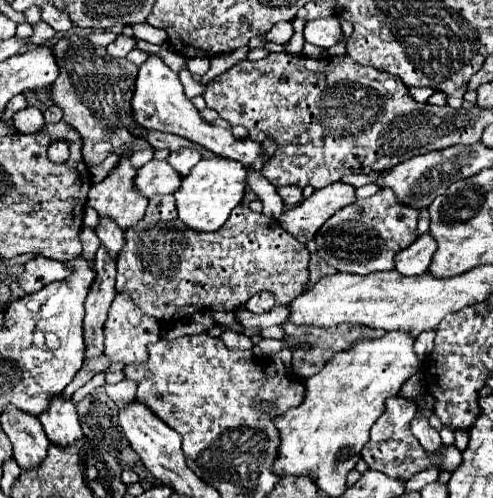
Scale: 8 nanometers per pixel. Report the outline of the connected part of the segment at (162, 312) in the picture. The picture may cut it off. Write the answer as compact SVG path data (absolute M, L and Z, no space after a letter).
M152 196L150 202L148 202L148 208L146 208L144 218L142 218L136 226L132 226L130 230L126 230L126 232L124 232L124 238L126 238L126 246L122 248L122 254L118 256L118 264L116 264L116 268L118 268L116 292L120 292L120 294L130 294L132 302L134 302L144 314L154 316L158 322L176 322L176 320L180 320L180 318L192 316L192 314L198 312L198 310L214 310L214 312L216 312L216 310L226 310L226 312L230 312L230 310L234 310L236 306L248 302L250 296L254 296L254 294L260 292L260 290L270 290L270 292L276 296L276 302L278 302L278 304L288 304L294 296L298 296L298 294L306 288L306 280L310 278L310 272L308 272L310 254L308 254L306 246L300 244L298 240L294 240L286 230L282 230L274 218L268 218L268 216L264 216L264 214L256 214L256 212L252 212L252 210L250 210L248 206L244 206L244 204L240 204L240 206L236 206L236 208L232 210L232 214L230 214L230 218L226 220L226 224L222 226L222 230L200 234L200 232L188 230L186 226L182 226L182 222L178 222L178 218L176 218L176 208L174 208L174 198L172 198L172 196Z

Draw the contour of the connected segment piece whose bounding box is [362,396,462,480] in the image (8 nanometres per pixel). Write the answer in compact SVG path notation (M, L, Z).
M394 396L386 400L386 410L384 414L376 420L376 426L370 430L370 440L366 442L364 450L362 450L362 458L366 460L366 464L372 470L378 470L390 478L398 478L398 480L410 480L414 474L428 470L428 468L438 468L438 470L446 470L446 472L454 472L460 462L462 462L462 452L450 444L450 446L440 446L434 454L428 454L426 450L422 450L420 442L414 438L414 434L410 432L410 420L416 414L416 404L412 400L406 400L402 396Z

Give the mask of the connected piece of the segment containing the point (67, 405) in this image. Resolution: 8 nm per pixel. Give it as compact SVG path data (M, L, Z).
M62 396L54 398L46 414L40 414L38 420L42 422L50 442L56 446L66 448L78 442L80 438L84 438L80 422L78 422L76 406L70 400L64 400Z

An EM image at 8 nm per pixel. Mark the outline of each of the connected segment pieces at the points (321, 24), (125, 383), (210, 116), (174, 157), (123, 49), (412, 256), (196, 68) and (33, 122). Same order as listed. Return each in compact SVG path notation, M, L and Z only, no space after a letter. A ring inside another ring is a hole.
M336 16L328 18L318 18L318 20L308 20L304 26L304 38L306 42L320 46L320 48L330 48L332 44L342 40L342 28Z
M122 380L114 386L106 384L106 392L110 396L110 400L114 400L114 404L122 410L126 406L130 406L130 402L134 402L134 394L136 394L136 384L130 380Z
M204 108L202 112L202 118L206 120L206 122L210 122L210 124L214 124L214 126L222 126L222 128L230 128L230 124L224 120L224 118L220 118L214 110L210 110L210 108Z
M182 148L182 150L176 150L176 152L170 152L168 156L168 164L178 170L178 174L188 174L192 170L194 164L200 162L200 152L192 150L192 148Z
M124 34L118 36L116 42L112 42L112 44L106 46L108 54L114 56L114 58L122 58L122 56L126 56L132 48L134 48L134 38L128 38L128 36L124 36Z
M430 232L418 236L414 246L408 246L406 250L400 250L396 254L394 270L398 270L400 274L406 274L406 276L424 274L428 270L428 264L430 264L430 258L434 254L434 248L436 248L436 242L430 236Z
M190 58L186 66L188 66L188 70L190 70L192 74L202 76L202 74L208 72L208 68L210 68L210 60L208 60L208 58Z
M28 106L28 108L14 114L14 126L22 134L36 134L36 132L40 132L44 128L44 124L46 122L44 122L42 112L38 108L34 108L34 106Z

